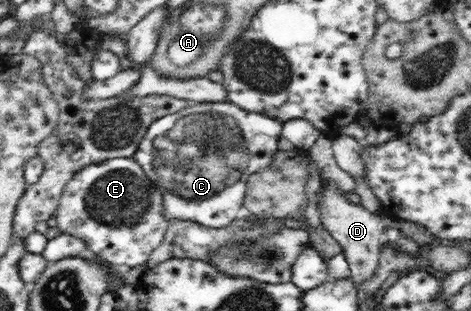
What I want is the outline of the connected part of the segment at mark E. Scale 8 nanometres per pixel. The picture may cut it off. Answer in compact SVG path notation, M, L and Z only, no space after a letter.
M118 157L87 165L83 170L77 171L64 186L54 214L57 218L56 225L61 234L81 239L95 256L106 263L119 267L143 265L163 243L169 225L169 221L163 217L163 195L150 193L151 187L152 182L146 178L144 170L134 158Z

